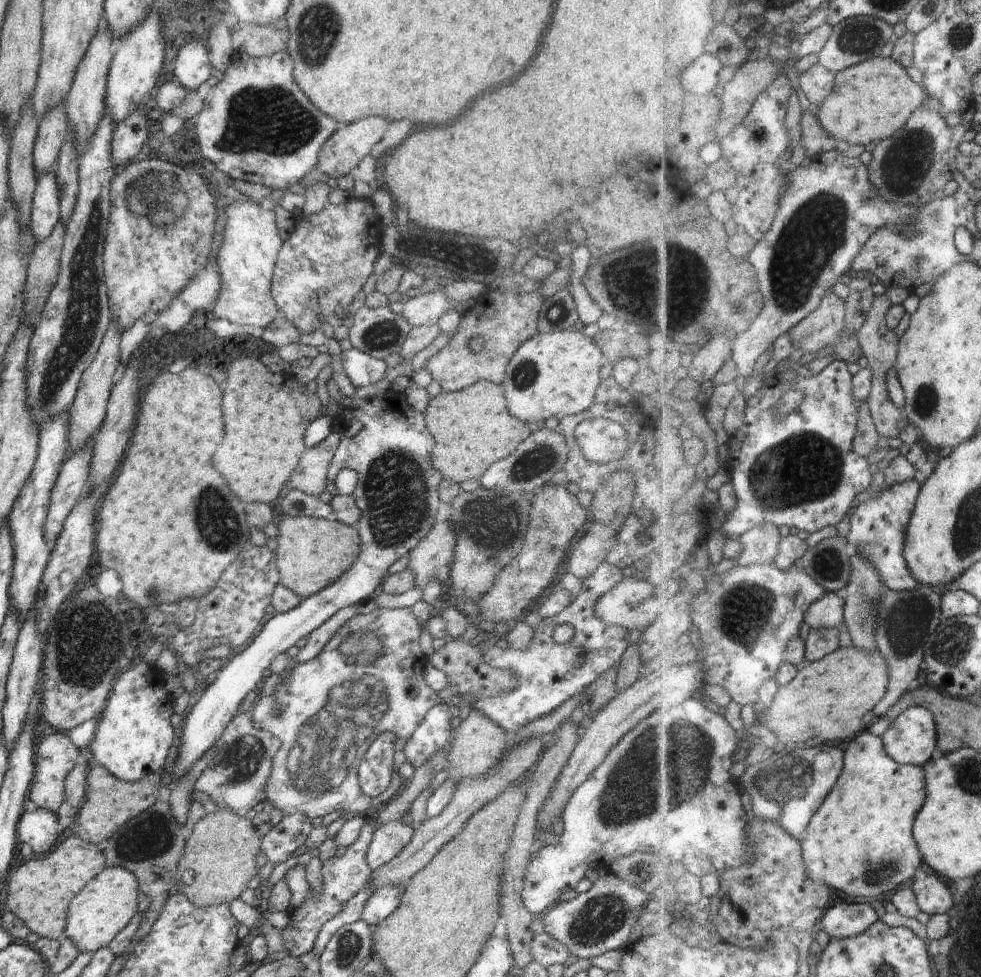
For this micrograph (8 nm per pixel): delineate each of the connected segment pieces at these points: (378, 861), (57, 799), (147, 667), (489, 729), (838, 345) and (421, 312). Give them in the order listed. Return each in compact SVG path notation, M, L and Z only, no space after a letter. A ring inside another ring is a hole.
M388 821L377 827L367 850L367 863L372 870L390 862L411 841L416 826Z
M56 731L39 741L40 743L35 747L35 773L28 798L36 804L38 809L55 812L65 801L65 778L76 765L76 758L78 758L80 750L73 745L69 736L63 731Z
M142 661L130 669L122 671L112 684L106 706L98 717L96 734L91 742L91 752L96 762L116 778L134 782L150 773L165 772L168 748L174 738L170 716L174 712L175 698L165 689L164 683L164 673L154 666L154 662Z
M472 708L468 716L464 718L459 727L452 732L455 739L448 752L449 777L457 784L463 778L482 777L489 771L492 765L498 764L502 754L506 752L505 746L509 737L508 732L490 720L478 709Z
M834 291L827 294L822 305L815 310L808 318L805 318L798 326L791 330L790 336L796 342L796 346L808 354L808 358L814 357L817 352L822 352L828 346L833 347L832 356L834 360L846 362L860 362L865 352L859 339L859 332L856 334L846 333L846 301Z
M441 288L436 291L419 294L403 303L400 314L411 327L438 324L438 318L448 310L456 311L459 303L450 302Z

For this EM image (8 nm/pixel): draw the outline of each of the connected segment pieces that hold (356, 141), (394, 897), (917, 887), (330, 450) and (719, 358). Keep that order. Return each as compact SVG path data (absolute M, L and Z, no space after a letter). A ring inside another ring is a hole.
M368 117L336 129L336 132L333 132L332 136L320 147L316 168L335 181L343 177L345 173L357 171L360 160L370 155L370 150L386 134L390 123L390 120L384 117Z
M404 886L382 887L374 891L364 905L361 919L374 928L380 921L388 918L400 904Z
M938 876L918 878L913 886L921 909L930 916L949 913L954 908L954 894L948 884Z
M333 430L322 442L303 452L289 478L293 489L319 498L326 490L327 472L340 441L341 436Z
M728 334L727 338L718 336L704 350L698 350L695 355L689 356L690 377L693 378L696 388L708 380L714 382L715 375L723 369L726 361L733 357L734 341L730 340Z

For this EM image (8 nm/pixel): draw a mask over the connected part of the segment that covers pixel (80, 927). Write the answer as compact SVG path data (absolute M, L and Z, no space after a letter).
M106 867L72 899L67 910L63 936L68 937L80 953L93 953L107 947L138 912L139 892L135 874L124 867Z

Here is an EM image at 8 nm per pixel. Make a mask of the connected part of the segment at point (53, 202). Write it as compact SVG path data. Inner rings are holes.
M54 170L38 176L28 226L36 244L48 238L58 221L61 220L60 205L59 186Z

